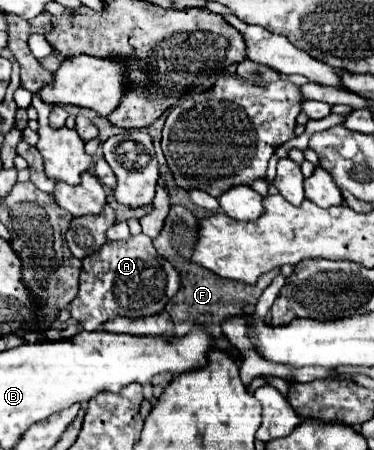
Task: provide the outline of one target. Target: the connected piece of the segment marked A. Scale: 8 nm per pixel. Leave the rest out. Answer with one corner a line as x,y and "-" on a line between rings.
139,233
125,241
107,241
95,255
83,259
79,295
71,301
69,315
85,331
95,331
95,327
117,315
139,319
161,313
179,287
179,273
167,263
167,259
159,259
153,241
147,235

